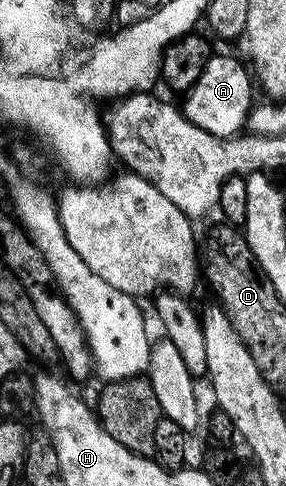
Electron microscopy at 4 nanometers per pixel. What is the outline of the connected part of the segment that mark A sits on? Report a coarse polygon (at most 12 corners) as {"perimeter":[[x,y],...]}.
{"perimeter":[[210,54],[183,114],[219,139],[236,136],[255,99],[239,60]]}

